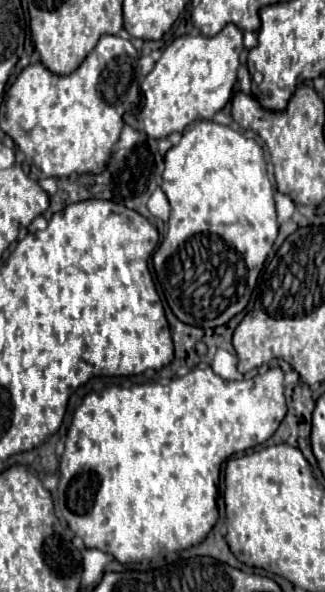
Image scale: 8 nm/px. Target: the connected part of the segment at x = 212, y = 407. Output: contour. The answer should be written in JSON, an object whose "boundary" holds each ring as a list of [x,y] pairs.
{"boundary":[[[195,367],[189,371],[185,377],[179,377],[171,381],[169,385],[133,385],[129,389],[119,389],[119,387],[107,387],[97,393],[91,393],[83,399],[81,407],[75,411],[71,427],[67,431],[65,439],[65,451],[61,455],[61,465],[59,465],[59,495],[61,495],[61,515],[67,521],[69,529],[83,539],[85,549],[99,549],[105,553],[111,553],[119,563],[139,563],[143,559],[155,559],[161,553],[173,553],[173,551],[183,551],[189,547],[195,547],[205,541],[209,531],[219,519],[217,513],[217,483],[219,483],[219,469],[223,461],[227,461],[233,453],[237,451],[247,451],[255,445],[261,445],[267,441],[279,427],[287,413],[285,405],[285,395],[283,395],[283,371],[279,367],[267,369],[263,375],[256,375],[251,379],[241,381],[225,381],[219,375],[207,369]]]}

